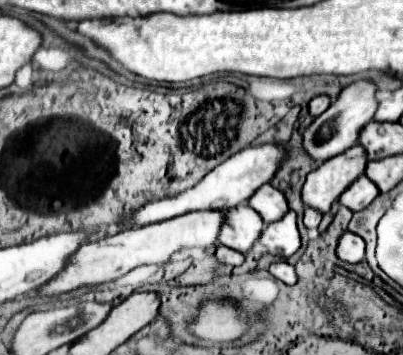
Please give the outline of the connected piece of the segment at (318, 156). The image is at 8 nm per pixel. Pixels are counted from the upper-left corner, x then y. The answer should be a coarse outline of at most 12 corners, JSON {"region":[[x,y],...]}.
{"region":[[362,79],[304,131],[316,165],[356,145],[374,119],[376,83]]}

